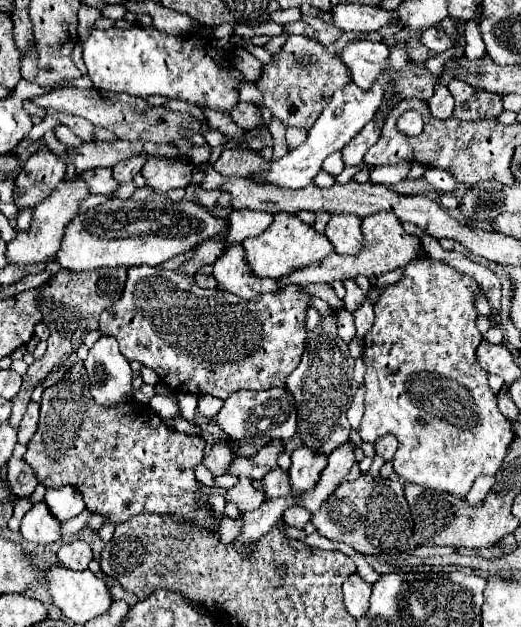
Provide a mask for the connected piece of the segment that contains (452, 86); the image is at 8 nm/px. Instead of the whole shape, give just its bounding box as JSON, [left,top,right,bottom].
[447,79,503,121]

